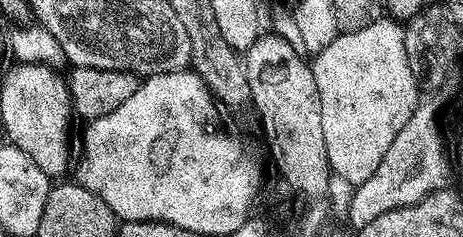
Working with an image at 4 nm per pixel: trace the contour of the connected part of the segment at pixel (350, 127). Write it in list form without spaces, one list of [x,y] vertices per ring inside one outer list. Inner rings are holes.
[[[384,16],[361,30],[341,32],[325,50],[316,53],[312,61],[318,98],[321,99],[321,128],[324,131],[326,156],[332,173],[350,186],[365,182],[377,170],[378,163],[385,158],[398,131],[419,107],[419,78],[407,59],[404,32],[404,25],[400,21]]]

